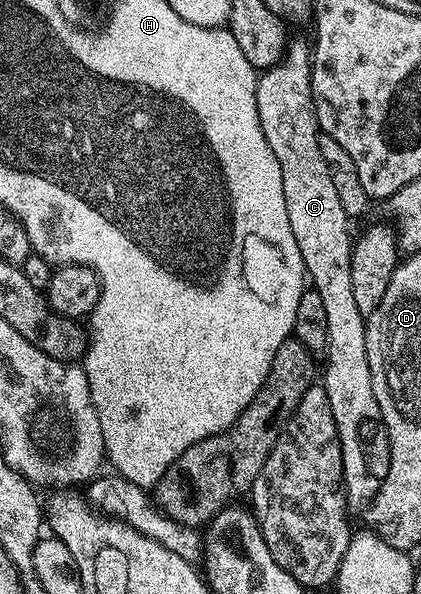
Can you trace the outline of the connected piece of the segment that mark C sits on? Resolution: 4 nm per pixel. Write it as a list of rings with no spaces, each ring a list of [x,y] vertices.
[[[296,39],[293,43],[291,40],[280,62],[275,67],[267,68],[259,76],[256,85],[256,104],[262,133],[270,149],[274,149],[274,157],[278,157],[278,165],[282,169],[282,189],[290,217],[290,229],[294,229],[294,241],[298,241],[298,249],[302,253],[307,278],[318,293],[322,306],[326,308],[328,364],[325,367],[323,364],[322,367],[322,386],[324,392],[330,397],[330,409],[338,425],[338,437],[342,449],[344,495],[348,499],[348,510],[352,513],[367,512],[378,493],[381,480],[378,475],[376,479],[375,473],[368,468],[368,455],[364,452],[363,441],[360,440],[360,427],[366,426],[371,419],[374,421],[380,419],[380,406],[372,381],[372,363],[366,353],[366,319],[358,311],[351,283],[354,235],[348,232],[350,217],[342,209],[342,201],[338,201],[338,189],[334,189],[332,169],[324,156],[322,132],[320,124],[316,121],[316,102],[312,100],[312,53],[309,40],[308,43],[304,39]]]

